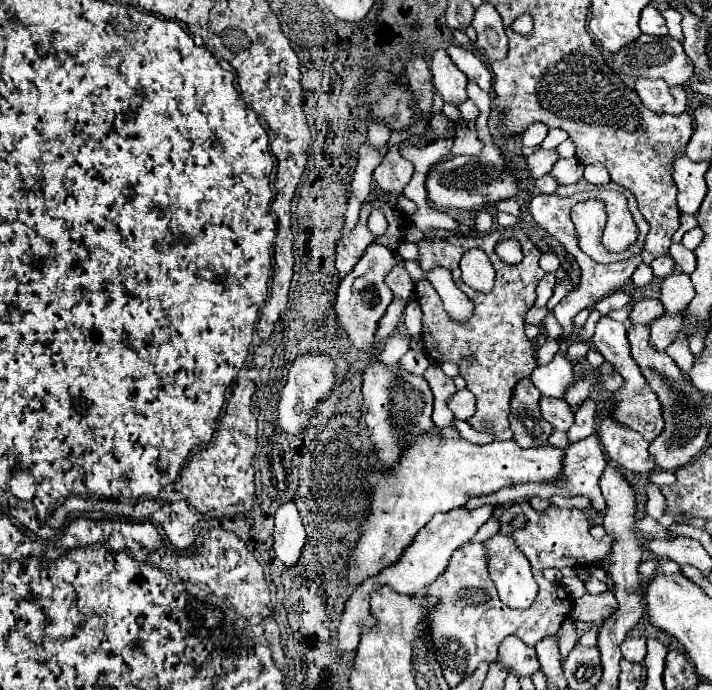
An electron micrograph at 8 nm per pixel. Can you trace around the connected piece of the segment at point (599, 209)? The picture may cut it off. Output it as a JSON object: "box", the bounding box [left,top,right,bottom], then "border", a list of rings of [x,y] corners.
{"box":[571,182,649,264],"border":[[[609,182],[605,188],[607,188],[607,190],[621,192],[621,194],[627,198],[629,212],[633,214],[633,220],[635,220],[635,224],[637,224],[638,237],[633,245],[622,252],[613,253],[601,244],[603,224],[605,224],[605,210],[603,210],[603,204],[601,204],[601,202],[579,202],[579,204],[573,206],[571,216],[573,216],[575,230],[577,230],[579,248],[581,248],[587,256],[595,258],[597,262],[609,264],[611,262],[627,259],[641,252],[647,232],[649,232],[649,224],[643,220],[639,208],[637,208],[637,202],[635,202],[635,198],[633,198],[633,194],[631,194],[629,190],[625,190],[623,186],[619,186],[619,184],[615,184],[615,182]]]}

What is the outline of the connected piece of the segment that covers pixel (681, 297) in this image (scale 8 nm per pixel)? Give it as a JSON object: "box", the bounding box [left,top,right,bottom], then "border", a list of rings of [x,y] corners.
{"box":[660,274,695,314],"border":[[[671,274],[660,286],[660,300],[666,312],[676,314],[684,311],[695,298],[693,282],[687,274]]]}

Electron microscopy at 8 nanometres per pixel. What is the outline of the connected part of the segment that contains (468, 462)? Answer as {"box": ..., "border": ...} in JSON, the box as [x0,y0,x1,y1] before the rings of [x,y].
{"box":[349,428,563,584],"border":[[[437,428],[409,444],[405,450],[399,466],[395,468],[393,476],[371,476],[369,484],[373,486],[373,504],[371,504],[371,514],[367,518],[367,524],[361,526],[361,538],[351,552],[351,566],[349,566],[349,582],[351,584],[361,584],[365,578],[375,576],[379,570],[385,566],[391,566],[405,546],[411,544],[413,536],[423,528],[435,512],[447,512],[457,508],[459,504],[465,504],[469,496],[473,494],[493,494],[503,486],[511,484],[521,484],[521,482],[537,482],[543,484],[547,480],[559,480],[559,470],[563,472],[563,450],[553,448],[553,446],[543,446],[543,448],[519,448],[515,440],[505,440],[505,442],[491,442],[485,446],[471,444],[469,440],[445,440],[437,436]]]}

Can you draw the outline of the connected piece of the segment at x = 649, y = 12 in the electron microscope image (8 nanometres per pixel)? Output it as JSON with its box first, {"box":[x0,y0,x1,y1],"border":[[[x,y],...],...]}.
{"box":[641,4,667,36],"border":[[[653,4],[645,6],[643,12],[641,12],[641,32],[643,34],[653,34],[653,36],[665,36],[667,34],[665,20]]]}

